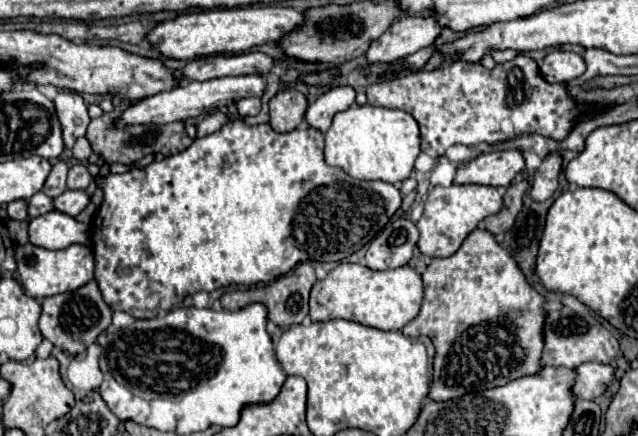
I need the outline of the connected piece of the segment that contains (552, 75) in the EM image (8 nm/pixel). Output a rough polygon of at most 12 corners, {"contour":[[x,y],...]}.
{"contour":[[550,52],[540,66],[548,82],[570,82],[582,76],[582,56]]}

